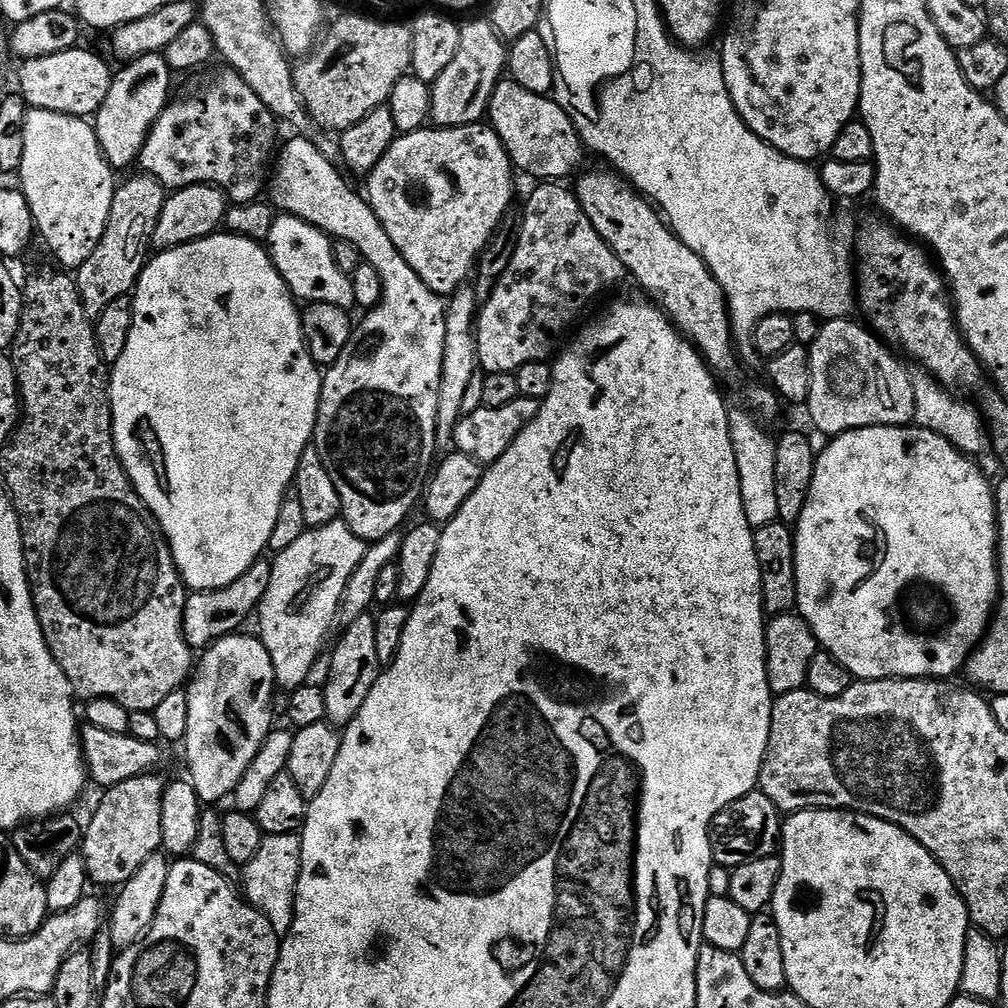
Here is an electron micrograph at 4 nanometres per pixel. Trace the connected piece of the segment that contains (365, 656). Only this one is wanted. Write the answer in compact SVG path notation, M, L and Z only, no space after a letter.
M365 614L362 618L354 618L354 622L343 625L344 633L332 652L332 661L328 664L328 681L322 687L326 694L326 719L329 724L343 730L362 710L362 702L366 702L366 694L380 677L382 665L378 658L376 616Z

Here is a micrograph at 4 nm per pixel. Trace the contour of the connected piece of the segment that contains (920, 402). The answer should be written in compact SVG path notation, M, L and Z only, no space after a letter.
M927 374L912 376L914 406L916 407L915 427L925 428L950 442L964 456L970 457L983 470L985 476L996 478L1001 475L1002 465L992 445L992 438L986 431L986 421L981 409L964 400L955 400L953 393Z

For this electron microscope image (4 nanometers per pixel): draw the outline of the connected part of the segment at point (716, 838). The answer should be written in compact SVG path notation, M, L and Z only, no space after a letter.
M757 790L730 802L730 806L717 812L708 837L712 863L721 868L731 870L746 862L754 862L754 858L770 858L782 848L782 813L764 792Z

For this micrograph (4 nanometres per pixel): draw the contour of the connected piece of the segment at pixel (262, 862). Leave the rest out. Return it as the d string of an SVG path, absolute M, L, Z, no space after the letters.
M297 833L274 834L265 836L262 850L254 854L250 863L242 868L242 892L248 903L257 908L274 926L281 938L287 936L294 922L294 906L296 905L296 887L300 877L300 859L302 846Z

